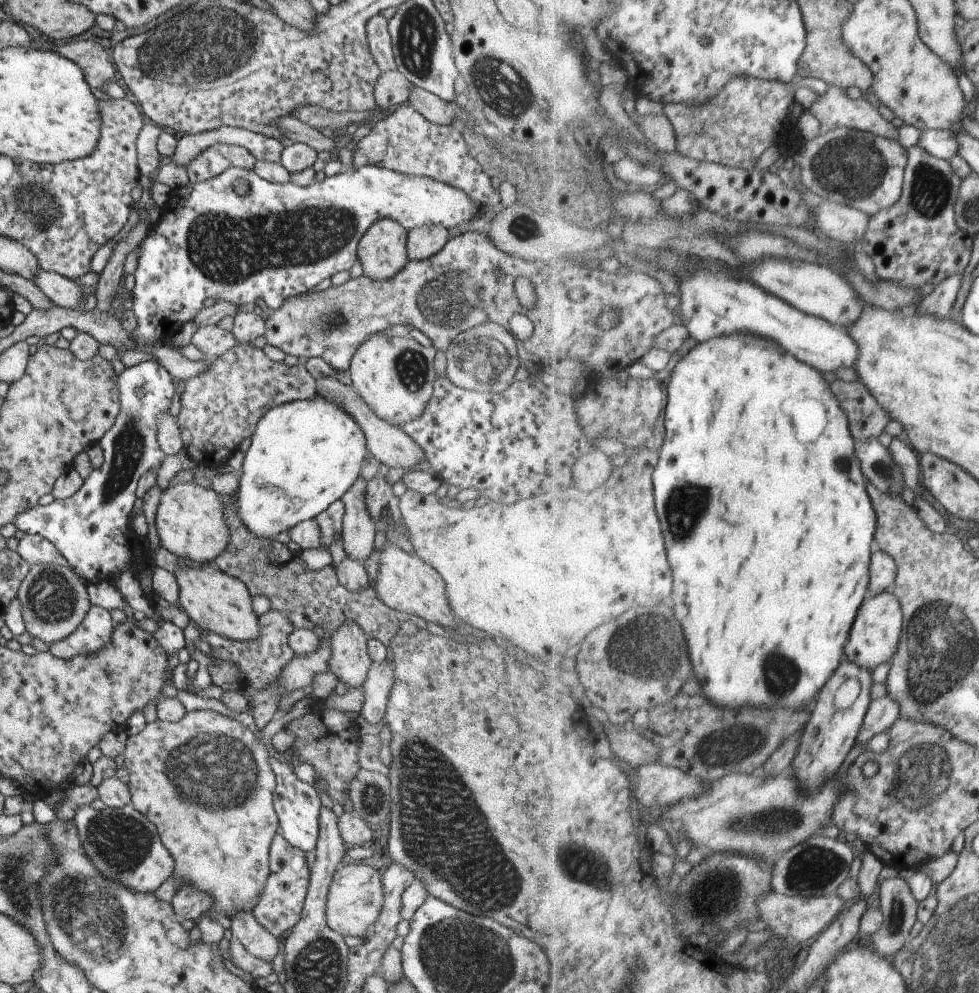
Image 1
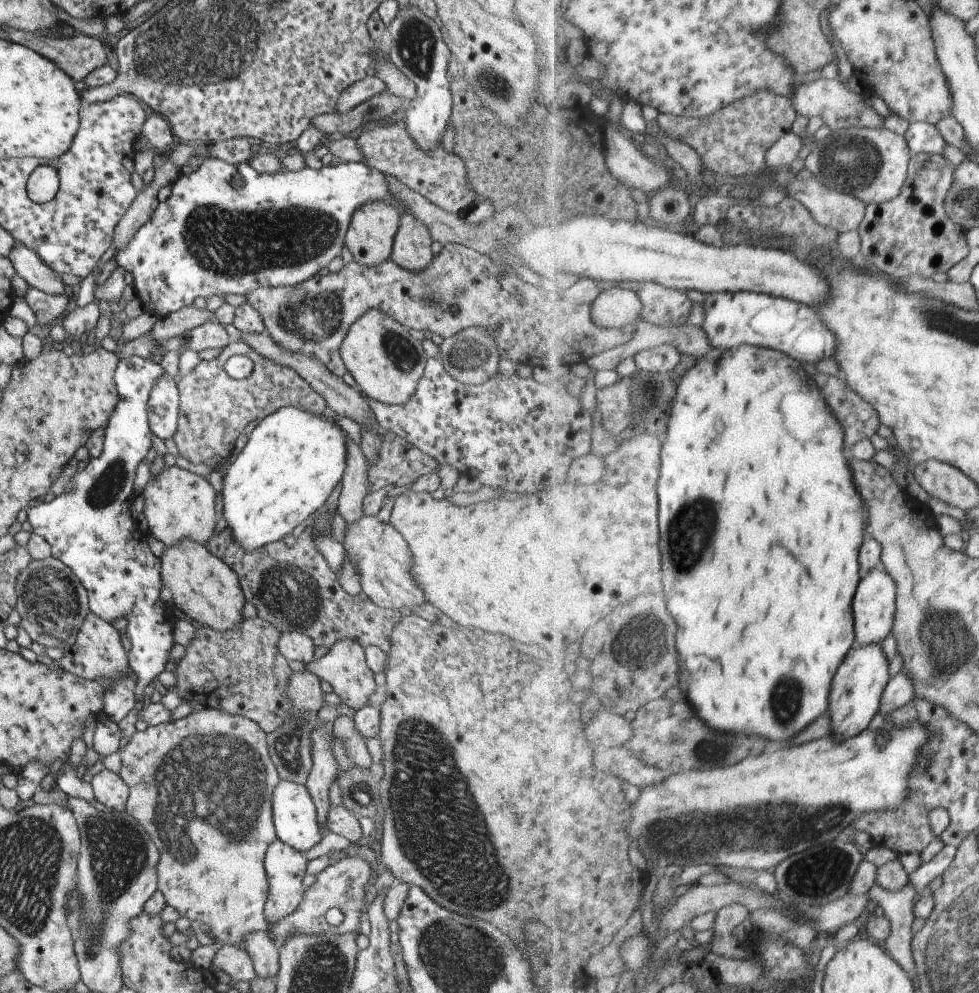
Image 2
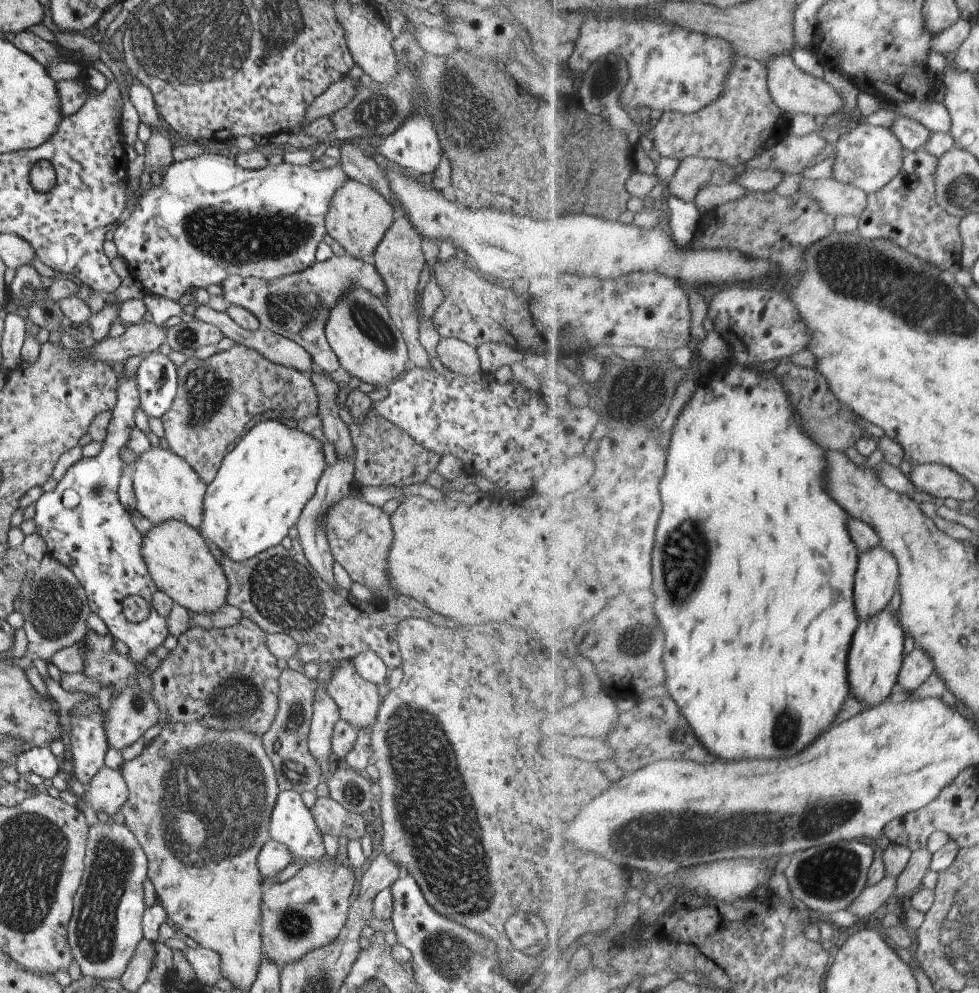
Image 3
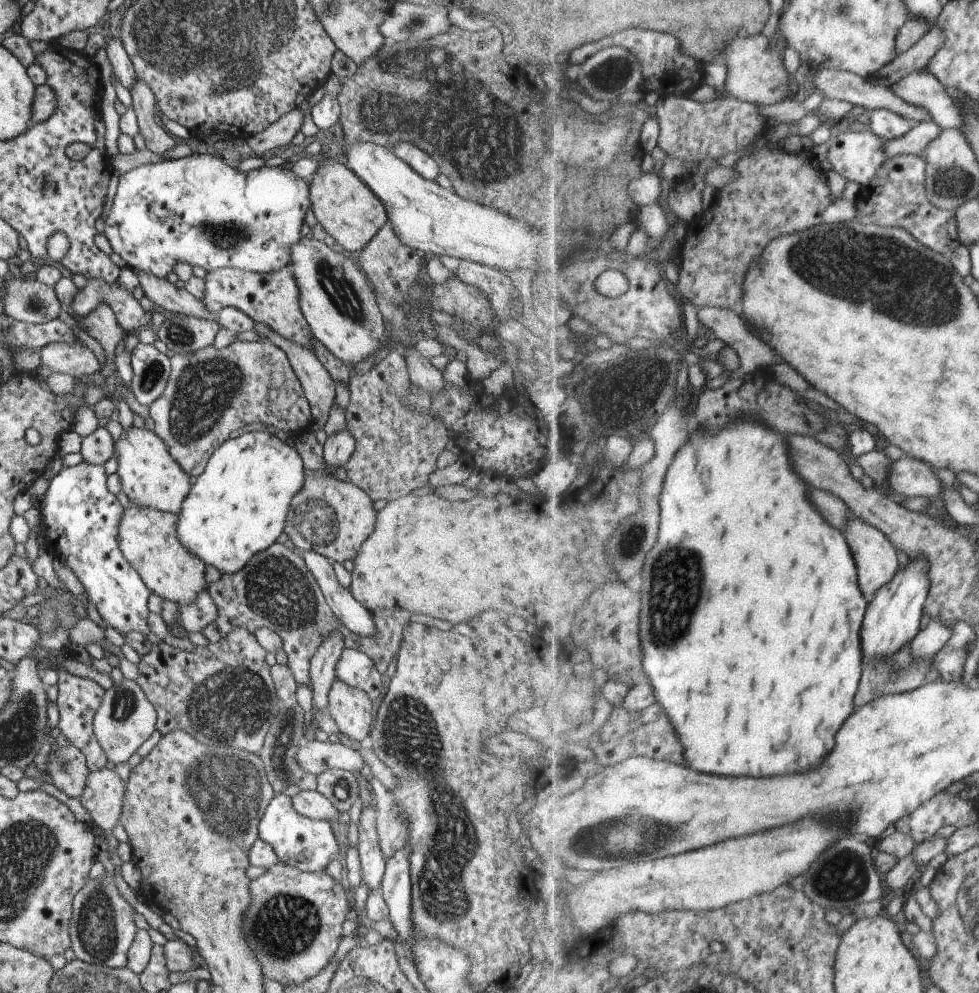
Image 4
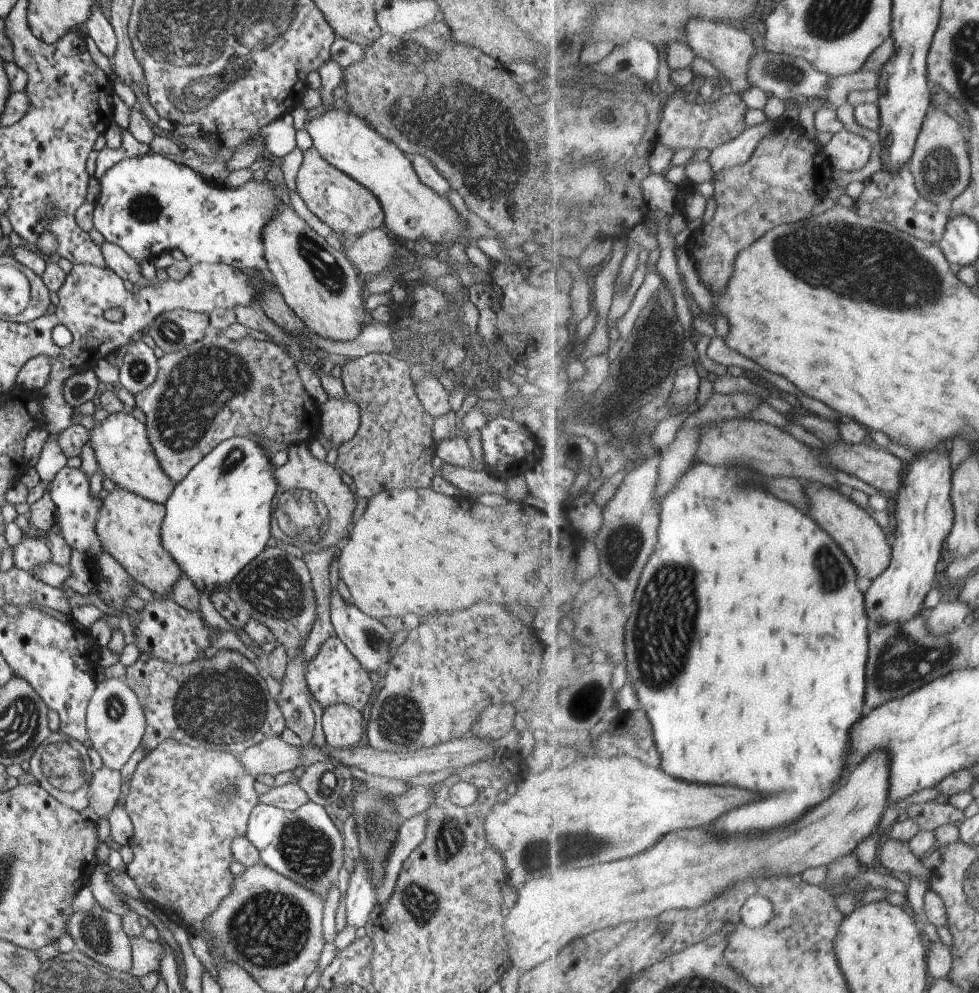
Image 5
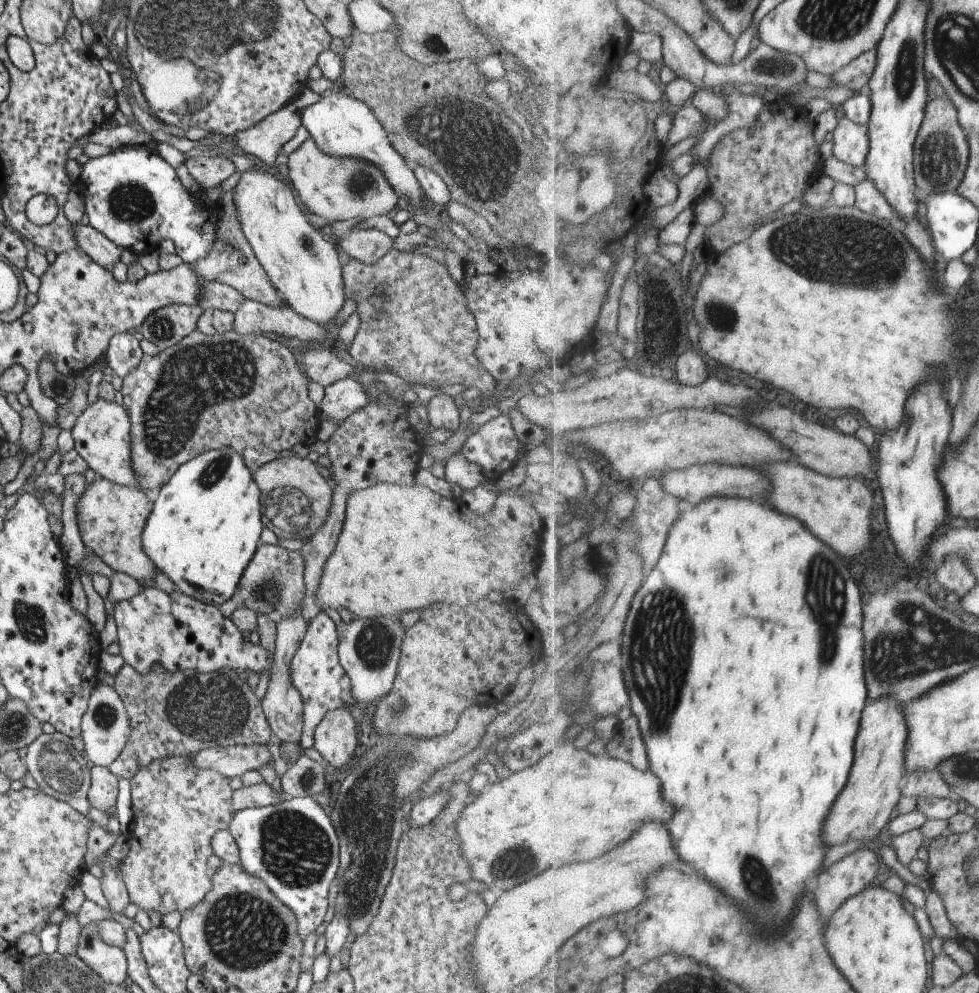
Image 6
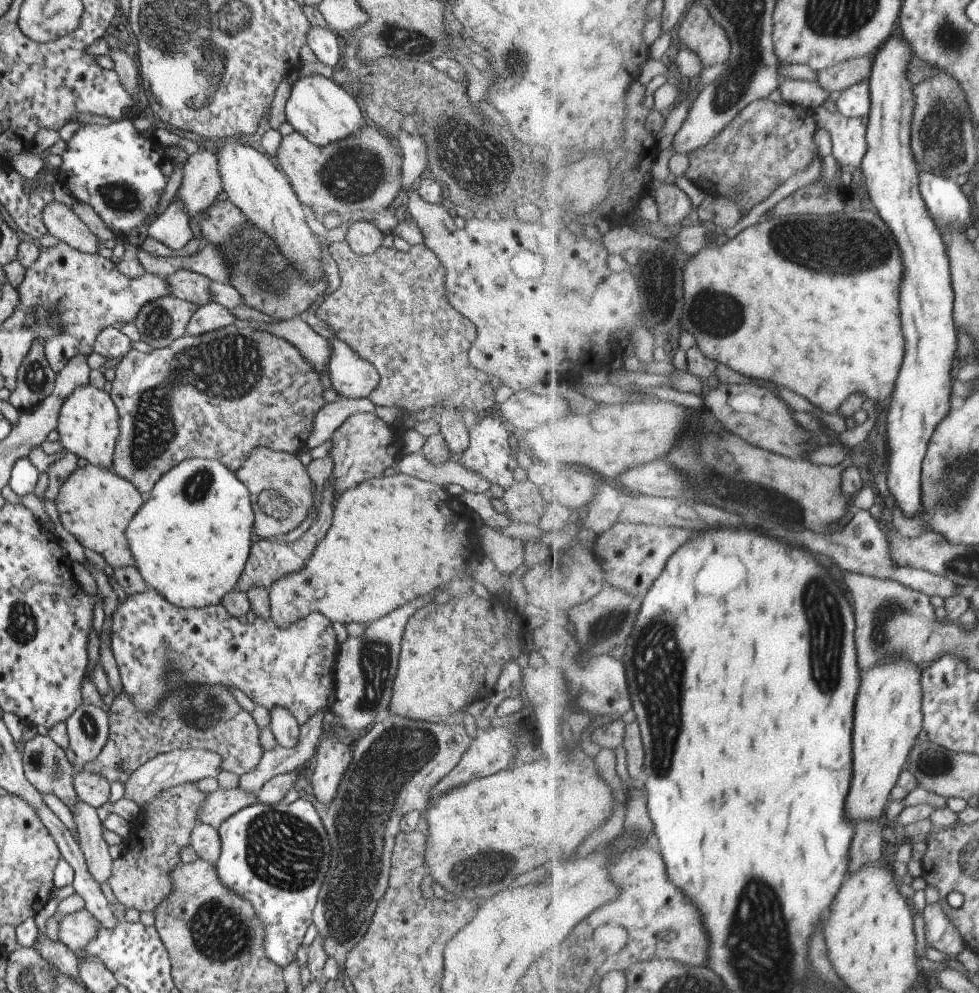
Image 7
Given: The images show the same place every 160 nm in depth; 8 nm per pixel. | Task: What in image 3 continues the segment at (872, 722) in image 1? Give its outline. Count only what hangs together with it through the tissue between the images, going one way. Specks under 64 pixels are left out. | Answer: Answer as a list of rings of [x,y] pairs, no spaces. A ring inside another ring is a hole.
[[[916,648],[904,659],[904,665],[898,678],[898,689],[905,692],[917,691],[936,672],[933,658],[923,650]]]

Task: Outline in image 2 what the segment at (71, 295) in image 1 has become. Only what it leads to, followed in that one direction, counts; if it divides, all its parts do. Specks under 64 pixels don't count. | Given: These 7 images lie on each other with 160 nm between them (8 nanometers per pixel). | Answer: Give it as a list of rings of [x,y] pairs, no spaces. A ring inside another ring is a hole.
[[[15,244],[7,258],[11,261],[14,272],[23,278],[29,287],[48,295],[63,295],[61,275],[43,264],[28,248]]]

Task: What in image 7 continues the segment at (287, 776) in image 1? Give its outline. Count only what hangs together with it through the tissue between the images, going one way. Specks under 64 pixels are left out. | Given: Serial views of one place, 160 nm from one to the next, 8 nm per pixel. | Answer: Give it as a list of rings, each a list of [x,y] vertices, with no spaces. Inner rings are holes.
[[[303,798],[283,804],[250,805],[225,818],[217,828],[219,858],[215,860],[217,880],[251,904],[257,922],[263,928],[263,952],[279,968],[283,969],[296,958],[297,948],[311,924],[311,912],[317,902],[317,894],[330,864],[330,843],[320,818]]]

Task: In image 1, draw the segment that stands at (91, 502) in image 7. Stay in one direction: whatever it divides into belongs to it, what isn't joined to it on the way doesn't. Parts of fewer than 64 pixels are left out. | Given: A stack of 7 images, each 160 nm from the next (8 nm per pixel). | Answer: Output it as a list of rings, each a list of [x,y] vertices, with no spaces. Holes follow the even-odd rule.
[[[180,561],[174,577],[178,586],[178,604],[199,630],[212,632],[232,641],[253,641],[260,635],[259,617],[251,609],[252,597],[245,585],[225,573],[215,572],[212,564],[189,564]]]

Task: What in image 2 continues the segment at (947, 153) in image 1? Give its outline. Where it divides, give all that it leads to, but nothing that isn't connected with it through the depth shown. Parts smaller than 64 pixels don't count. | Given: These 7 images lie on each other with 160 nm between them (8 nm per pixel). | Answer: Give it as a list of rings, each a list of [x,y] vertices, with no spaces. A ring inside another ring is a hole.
[[[910,123],[905,137],[913,156],[943,155],[948,145],[939,127],[931,123]]]

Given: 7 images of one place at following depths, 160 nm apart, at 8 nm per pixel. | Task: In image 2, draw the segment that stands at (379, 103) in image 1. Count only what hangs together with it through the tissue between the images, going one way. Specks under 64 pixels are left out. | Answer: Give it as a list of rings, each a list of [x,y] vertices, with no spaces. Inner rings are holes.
[[[367,74],[365,78],[355,81],[340,94],[340,98],[336,103],[336,110],[339,113],[347,112],[364,100],[381,94],[385,90],[386,86],[380,78]]]

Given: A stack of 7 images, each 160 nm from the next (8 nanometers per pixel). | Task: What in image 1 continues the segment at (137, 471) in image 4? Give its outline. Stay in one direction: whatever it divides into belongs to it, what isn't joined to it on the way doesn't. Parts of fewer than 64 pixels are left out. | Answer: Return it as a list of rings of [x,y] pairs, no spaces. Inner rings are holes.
[[[192,481],[167,487],[162,493],[157,510],[155,513],[155,526],[160,545],[172,552],[180,561],[189,564],[203,563],[212,564],[217,555],[227,546],[229,542],[229,533],[224,521],[223,505],[218,496],[218,490],[214,487],[201,487]]]

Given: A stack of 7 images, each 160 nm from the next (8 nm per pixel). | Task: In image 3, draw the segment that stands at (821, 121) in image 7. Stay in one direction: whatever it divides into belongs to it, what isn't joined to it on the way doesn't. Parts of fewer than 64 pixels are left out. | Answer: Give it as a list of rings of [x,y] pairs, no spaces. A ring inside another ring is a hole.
[[[867,123],[851,125],[849,132],[837,142],[837,162],[834,179],[859,186],[867,195],[877,193],[892,182],[904,164],[904,146],[890,128]]]

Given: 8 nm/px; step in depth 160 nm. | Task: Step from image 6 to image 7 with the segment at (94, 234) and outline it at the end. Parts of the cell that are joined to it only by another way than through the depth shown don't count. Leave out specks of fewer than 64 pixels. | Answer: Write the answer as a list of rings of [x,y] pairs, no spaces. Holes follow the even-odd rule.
[[[55,200],[47,202],[41,212],[41,223],[51,236],[81,253],[98,253],[98,239],[71,209]]]

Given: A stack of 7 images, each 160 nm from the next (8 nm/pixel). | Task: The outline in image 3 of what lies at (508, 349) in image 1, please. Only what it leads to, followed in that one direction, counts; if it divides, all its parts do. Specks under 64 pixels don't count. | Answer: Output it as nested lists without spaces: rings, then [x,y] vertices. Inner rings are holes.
[[[440,337],[435,345],[436,357],[448,372],[461,376],[474,376],[481,372],[475,347],[451,337]]]

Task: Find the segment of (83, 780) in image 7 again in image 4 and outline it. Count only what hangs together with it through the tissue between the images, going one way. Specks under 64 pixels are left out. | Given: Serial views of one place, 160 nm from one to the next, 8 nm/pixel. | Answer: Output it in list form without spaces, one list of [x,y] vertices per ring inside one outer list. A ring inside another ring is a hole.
[[[112,766],[90,771],[77,800],[89,813],[91,825],[109,832],[118,823],[124,799],[123,781]]]

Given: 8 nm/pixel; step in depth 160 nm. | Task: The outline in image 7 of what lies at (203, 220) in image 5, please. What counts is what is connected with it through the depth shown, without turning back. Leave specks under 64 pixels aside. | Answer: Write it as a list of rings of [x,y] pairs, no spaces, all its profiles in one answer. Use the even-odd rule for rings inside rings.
[[[120,119],[107,126],[81,124],[65,143],[65,150],[59,155],[61,164],[57,170],[56,182],[65,186],[73,199],[91,206],[93,212],[116,237],[129,234],[133,228],[139,228],[143,222],[153,218],[157,202],[168,182],[168,178],[163,176],[160,168],[165,160],[165,152],[155,139],[137,131],[133,127],[133,120]]]

